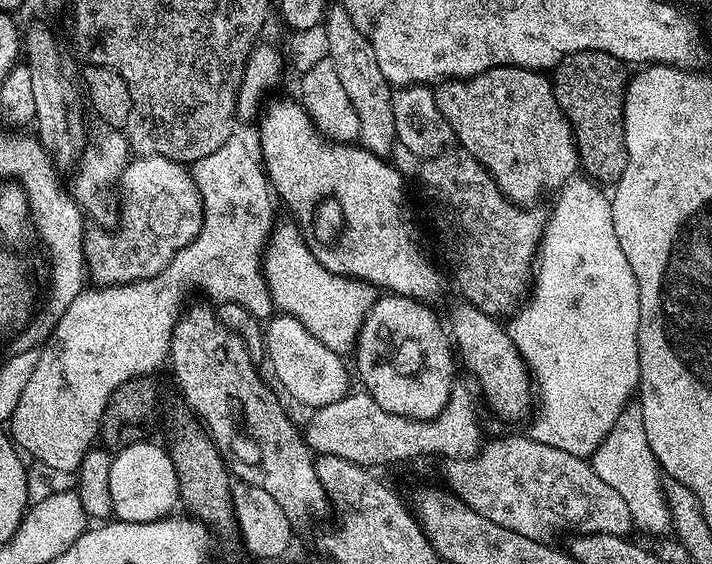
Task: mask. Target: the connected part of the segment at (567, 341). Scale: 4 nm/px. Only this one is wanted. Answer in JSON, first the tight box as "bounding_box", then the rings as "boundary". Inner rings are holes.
{"bounding_box":[506,178,640,458],"boundary":[[[573,178],[560,189],[558,193],[560,201],[557,202],[552,217],[547,217],[544,225],[544,236],[540,239],[538,263],[534,268],[534,283],[530,288],[530,299],[521,303],[506,324],[508,337],[512,339],[516,349],[520,351],[520,357],[528,365],[531,375],[534,377],[535,387],[538,389],[540,420],[536,420],[532,424],[532,429],[530,429],[532,439],[542,442],[546,446],[554,446],[558,450],[566,450],[566,454],[574,454],[585,458],[593,456],[598,450],[598,446],[602,446],[606,434],[610,434],[614,422],[618,422],[618,414],[622,414],[622,410],[633,399],[634,393],[640,387],[640,363],[638,362],[640,299],[638,298],[638,282],[634,278],[634,270],[630,270],[630,262],[626,262],[626,254],[622,254],[618,234],[614,234],[611,199],[607,195],[603,196],[599,191],[603,192],[593,181],[587,178]]]}

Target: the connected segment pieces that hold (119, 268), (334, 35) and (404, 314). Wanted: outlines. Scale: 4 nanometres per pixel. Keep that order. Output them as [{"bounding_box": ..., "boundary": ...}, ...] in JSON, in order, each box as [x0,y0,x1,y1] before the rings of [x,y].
[{"bounding_box":[84,156,204,286],"boundary":[[[146,156],[133,159],[125,168],[118,188],[119,191],[124,191],[124,225],[117,232],[107,232],[104,226],[92,226],[87,229],[84,238],[87,275],[96,286],[137,284],[140,280],[149,280],[162,274],[178,250],[194,242],[204,225],[202,198],[191,171],[170,158]]]},{"bounding_box":[322,6,397,158],"boundary":[[[342,6],[329,7],[322,32],[328,35],[327,59],[332,61],[338,70],[338,78],[346,94],[350,94],[350,102],[354,106],[354,114],[358,114],[360,123],[359,143],[367,152],[383,158],[391,157],[392,147],[397,147],[396,127],[394,126],[394,110],[392,109],[393,85],[378,70],[378,62],[374,58],[374,46],[354,26],[350,14]]]},{"bounding_box":[354,294,454,420],"boundary":[[[384,294],[377,299],[368,311],[368,317],[364,320],[364,324],[360,328],[360,339],[356,341],[354,357],[356,356],[356,364],[360,367],[360,376],[364,379],[363,387],[369,396],[374,398],[374,402],[378,402],[378,406],[382,406],[382,410],[386,410],[390,414],[398,414],[405,416],[411,420],[432,420],[438,414],[442,414],[442,410],[446,406],[446,402],[452,396],[452,385],[454,377],[452,377],[452,356],[454,360],[454,348],[450,343],[449,333],[440,325],[440,320],[431,312],[427,303],[413,300],[410,296],[398,296],[395,294]]]}]

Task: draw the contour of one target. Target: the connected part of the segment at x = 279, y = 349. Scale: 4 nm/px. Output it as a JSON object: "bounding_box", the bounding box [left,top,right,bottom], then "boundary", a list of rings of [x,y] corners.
{"bounding_box":[266,314,350,410],"boundary":[[[276,314],[271,317],[267,321],[266,324],[266,341],[267,341],[267,355],[266,360],[267,363],[272,363],[272,368],[276,371],[276,376],[280,379],[280,384],[285,388],[286,391],[289,392],[290,395],[293,396],[294,399],[297,400],[300,404],[305,404],[308,407],[308,410],[315,410],[317,408],[321,408],[322,406],[326,406],[330,402],[338,402],[342,399],[343,396],[349,395],[350,387],[348,388],[348,372],[344,369],[344,364],[342,361],[341,353],[335,352],[334,350],[330,350],[330,346],[322,346],[322,342],[318,342],[318,338],[314,338],[314,334],[310,334],[306,330],[306,326],[302,326],[302,322],[298,322],[298,318],[294,318],[293,316],[287,314]]]}

